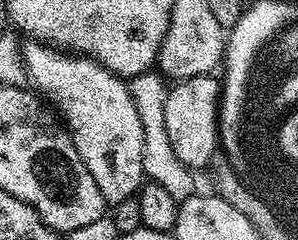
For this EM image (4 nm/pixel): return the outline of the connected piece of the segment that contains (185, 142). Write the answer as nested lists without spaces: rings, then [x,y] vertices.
[[[210,74],[176,81],[167,91],[165,132],[169,132],[169,144],[173,144],[177,160],[192,172],[199,172],[206,162],[208,165],[220,145],[220,95],[220,79]]]

